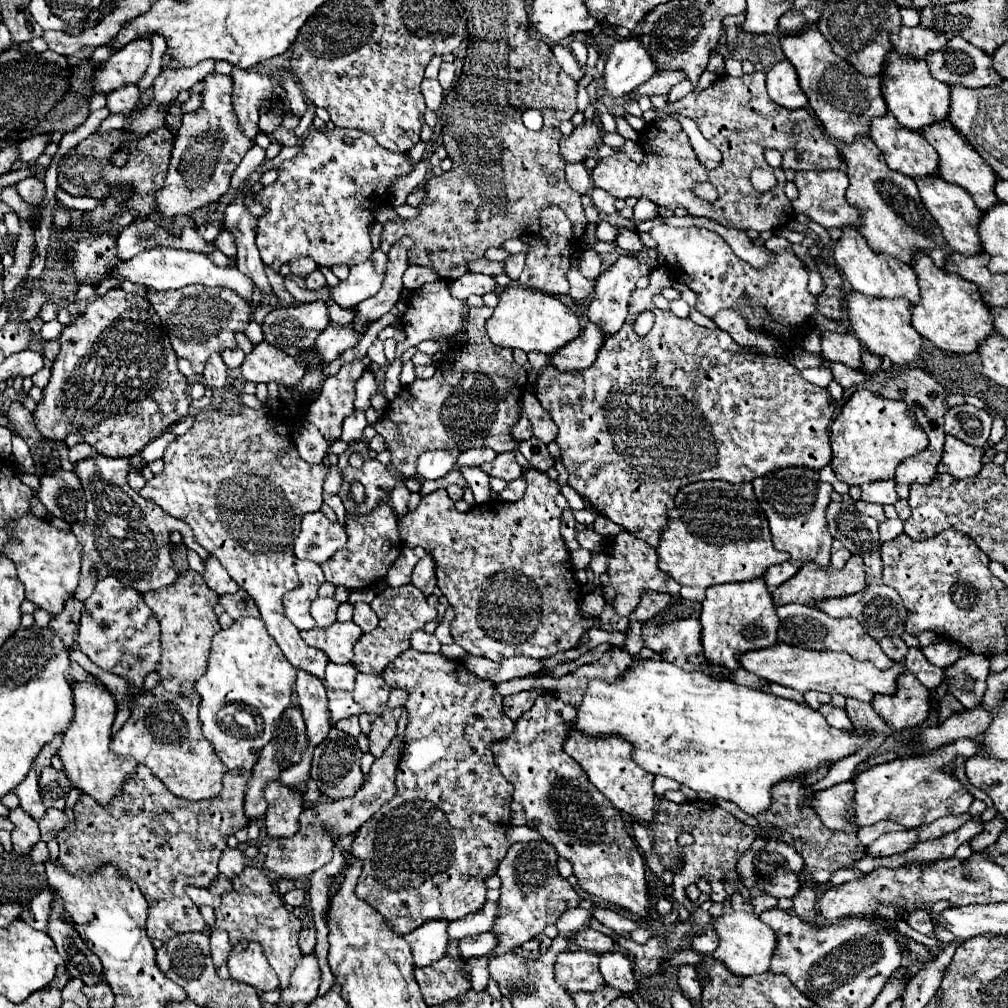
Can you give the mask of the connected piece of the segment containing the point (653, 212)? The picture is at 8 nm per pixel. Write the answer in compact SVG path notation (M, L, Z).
M641 198L639 200L639 206L635 208L635 212L633 212L633 218L631 218L631 228L635 228L637 224L641 224L641 222L645 222L645 220L653 220L653 218L657 218L657 208L655 208L655 204L651 204L647 198Z

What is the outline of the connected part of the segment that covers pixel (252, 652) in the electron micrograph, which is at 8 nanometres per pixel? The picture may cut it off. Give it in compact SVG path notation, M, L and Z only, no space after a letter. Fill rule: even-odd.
M261 618L235 620L231 628L215 634L211 644L209 668L205 676L195 682L195 688L201 696L199 718L203 722L203 734L213 742L221 762L229 770L233 768L251 770L255 766L261 748L271 740L275 724L279 722L283 710L289 706L291 686L295 684L295 678L297 678L297 670L289 664L289 660L283 656L275 640L267 634L267 628Z

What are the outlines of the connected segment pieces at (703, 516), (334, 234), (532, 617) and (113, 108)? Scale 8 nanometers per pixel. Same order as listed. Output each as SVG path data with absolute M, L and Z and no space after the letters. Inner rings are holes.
M707 480L683 486L675 496L675 508L667 512L667 528L663 528L661 544L655 550L659 556L659 568L681 584L679 596L683 600L697 602L705 598L705 590L713 584L747 582L763 576L769 566L789 560L787 552L779 552L773 548L767 516L759 506L751 482L731 484L723 480Z
M311 128L307 136L303 138L303 144L295 158L285 160L277 170L279 178L273 186L261 188L257 194L257 202L261 202L269 212L267 216L259 218L257 226L257 248L261 252L261 260L265 266L279 272L283 264L289 264L291 260L309 256L319 266L337 266L347 264L355 266L363 260L367 260L373 252L371 240L369 240L369 224L375 220L375 210L383 204L387 204L389 186L395 178L409 174L411 164L405 154L391 152L375 142L373 136L367 136L359 130L347 130L347 128L335 128L329 132L319 132ZM345 136L351 136L355 140L353 146L347 146L343 142Z
M527 468L523 470L523 478L527 482L525 494L521 500L517 502L503 502L503 500L491 500L485 504L475 504L469 512L461 514L455 510L455 502L447 496L445 490L437 490L433 494L427 494L421 498L421 504L415 512L405 514L399 520L399 536L403 540L405 546L423 546L427 548L427 552L435 558L437 564L437 586L443 592L443 596L447 598L449 606L453 606L455 610L455 618L451 622L451 636L455 640L455 644L463 646L463 650L467 654L473 656L483 656L489 660L503 660L503 658L511 658L511 656L529 656L529 658L549 658L557 652L565 652L571 650L579 644L579 638L589 630L589 628L599 628L599 620L585 620L579 616L579 606L581 606L581 590L573 580L573 570L569 568L569 552L565 546L565 540L561 536L561 508L555 506L555 496L559 494L559 484L555 480L551 480L545 472Z
M123 86L107 96L107 108L111 114L129 114L141 98L141 90L137 86Z

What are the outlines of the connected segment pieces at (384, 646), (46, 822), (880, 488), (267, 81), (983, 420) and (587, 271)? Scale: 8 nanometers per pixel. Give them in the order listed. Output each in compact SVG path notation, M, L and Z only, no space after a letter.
M405 584L399 588L385 588L375 596L375 600L371 602L371 608L379 618L379 626L357 640L355 656L353 656L355 668L363 674L383 672L389 662L393 662L401 652L411 648L411 642L409 642L411 632L423 630L423 626L437 616L437 610L427 604L427 598L423 596L423 592L419 592L419 588L415 588L413 584Z
M47 808L47 810L45 810L43 820L39 820L41 840L43 840L43 842L53 840L53 838L55 838L55 834L67 826L67 822L69 822L69 818L67 818L67 814L65 814L63 810Z
M883 480L883 482L871 482L861 486L863 496L861 500L865 502L875 502L875 504L895 504L897 494L895 494L895 480Z
M233 68L231 72L233 78L233 108L239 120L239 126L243 128L243 134L249 140L255 140L259 134L257 120L259 120L259 104L263 100L271 98L273 92L273 78L271 74L261 74L257 70L243 70L243 68Z
M971 404L953 406L945 414L945 432L965 444L983 448L985 442L989 440L991 422L993 422L993 418L989 412L979 410Z
M593 248L583 252L581 262L579 262L579 270L583 272L583 276L587 276L591 280L595 280L601 274L601 258Z

